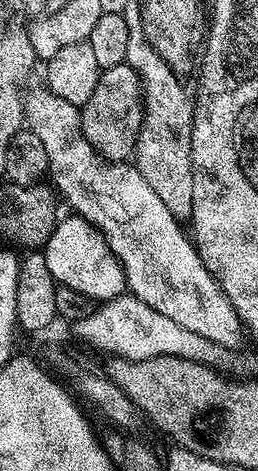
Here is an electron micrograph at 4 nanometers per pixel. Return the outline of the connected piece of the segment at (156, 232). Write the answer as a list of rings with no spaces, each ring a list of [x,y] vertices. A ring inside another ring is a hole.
[[[41,87],[35,93],[25,94],[24,121],[38,136],[40,143],[44,143],[44,152],[48,155],[48,177],[59,198],[65,204],[67,201],[74,208],[71,210],[77,216],[88,219],[106,236],[106,241],[122,264],[127,290],[144,303],[148,303],[148,307],[160,311],[160,315],[172,319],[172,323],[180,323],[180,327],[185,327],[188,331],[196,331],[196,335],[204,335],[204,339],[212,339],[229,349],[239,348],[240,322],[236,311],[228,303],[224,291],[216,283],[208,267],[204,267],[198,250],[194,247],[191,234],[187,230],[186,233],[182,230],[185,229],[183,222],[174,218],[172,211],[168,211],[168,207],[164,207],[160,195],[156,195],[156,191],[148,187],[137,165],[111,163],[99,157],[92,143],[86,141],[79,106],[62,99],[60,95],[50,92],[46,87]]]

